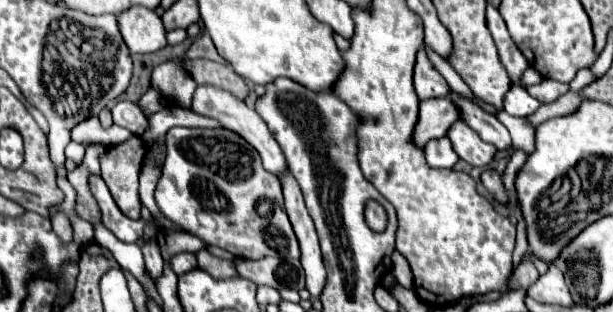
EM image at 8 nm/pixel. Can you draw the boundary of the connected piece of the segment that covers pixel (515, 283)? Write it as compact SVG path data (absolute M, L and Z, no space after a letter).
M523 261L523 263L511 273L511 277L509 277L509 281L507 281L507 291L513 291L513 289L523 289L523 291L527 291L535 279L537 279L535 267L533 267L529 261Z

